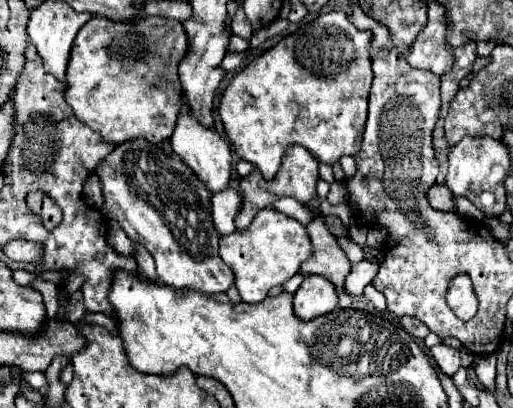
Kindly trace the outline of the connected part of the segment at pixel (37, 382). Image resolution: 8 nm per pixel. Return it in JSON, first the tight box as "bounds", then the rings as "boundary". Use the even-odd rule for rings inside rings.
{"bounds":[21,373,47,391],"boundary":[[[23,373],[21,375],[21,381],[27,381],[27,383],[31,383],[31,387],[33,389],[37,389],[37,391],[41,391],[41,389],[45,389],[47,387],[47,379],[43,379],[41,377],[41,373]]]}

